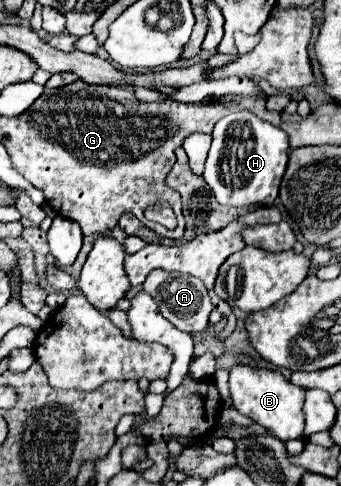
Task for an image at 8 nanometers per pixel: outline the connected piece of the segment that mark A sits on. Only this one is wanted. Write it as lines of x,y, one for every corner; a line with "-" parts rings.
154,270
148,274
146,282
142,284
144,292
148,292
154,302
160,308
160,314
174,324
178,330
194,334
194,332
202,332
208,326
208,314
212,312
212,302
208,296
206,286
202,284
200,278
196,276
186,276
180,272
164,272
164,270

